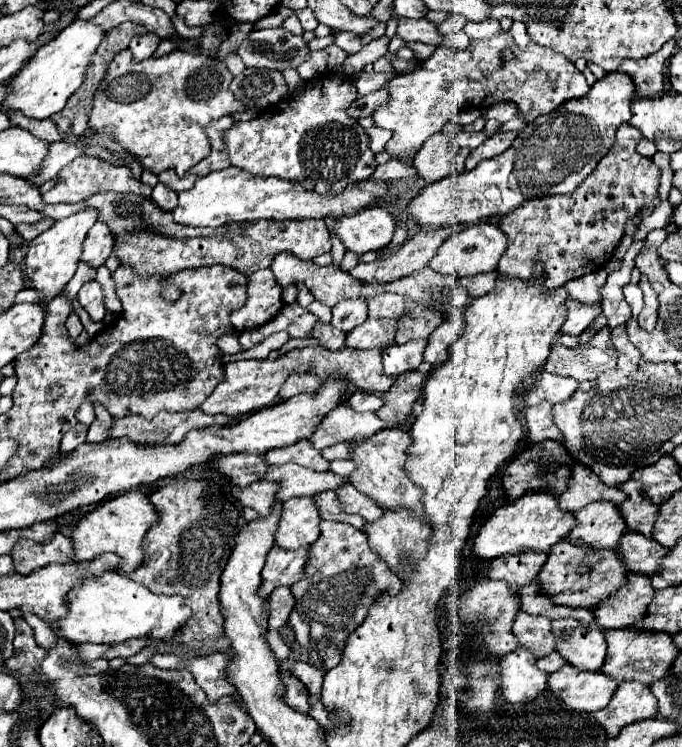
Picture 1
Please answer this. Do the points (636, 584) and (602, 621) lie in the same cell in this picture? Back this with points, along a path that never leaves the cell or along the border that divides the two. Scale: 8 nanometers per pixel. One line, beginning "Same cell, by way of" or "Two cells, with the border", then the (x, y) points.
Same cell, by way of (608, 621)

